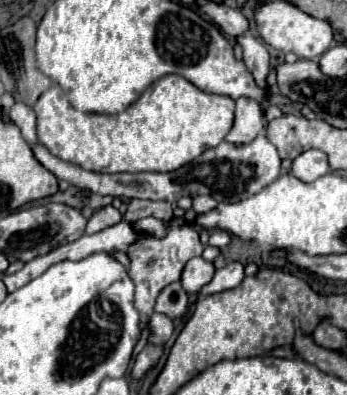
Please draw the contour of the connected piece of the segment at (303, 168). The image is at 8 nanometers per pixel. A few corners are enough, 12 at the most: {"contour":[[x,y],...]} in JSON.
{"contour":[[319,149],[301,153],[291,173],[311,183],[327,175],[329,161]]}

